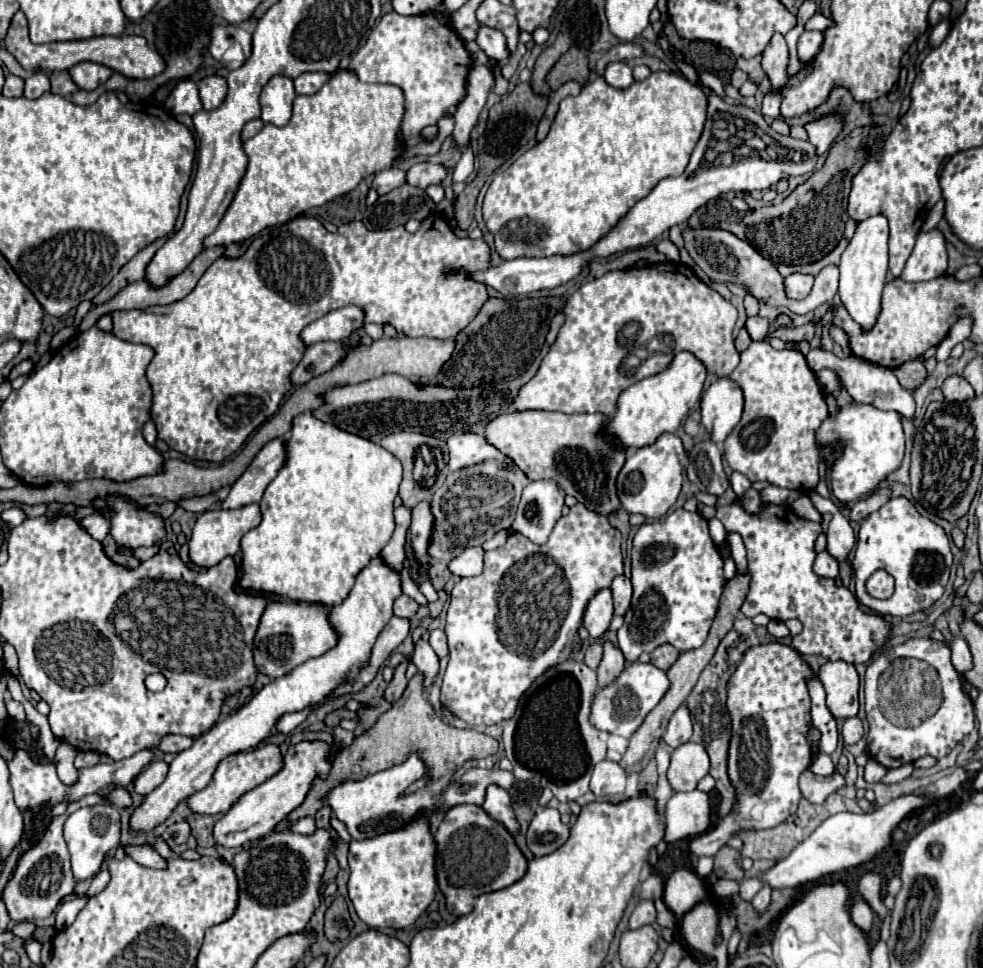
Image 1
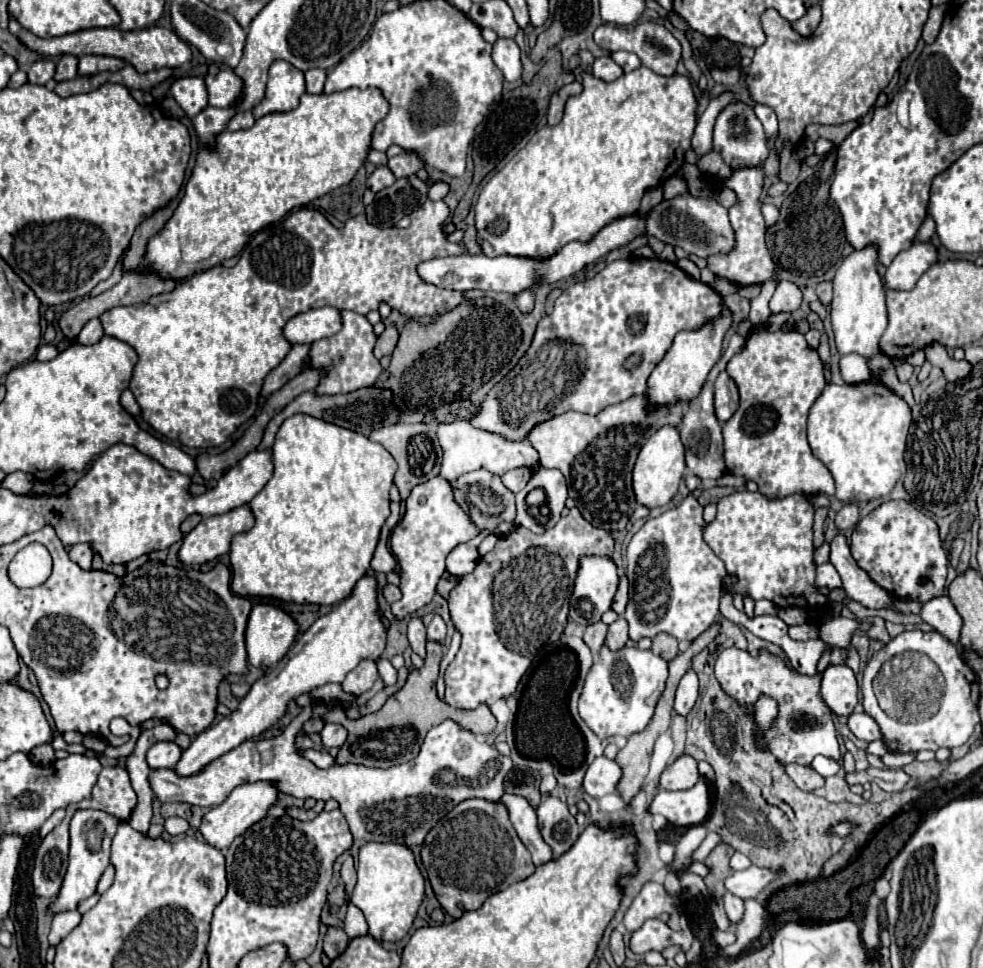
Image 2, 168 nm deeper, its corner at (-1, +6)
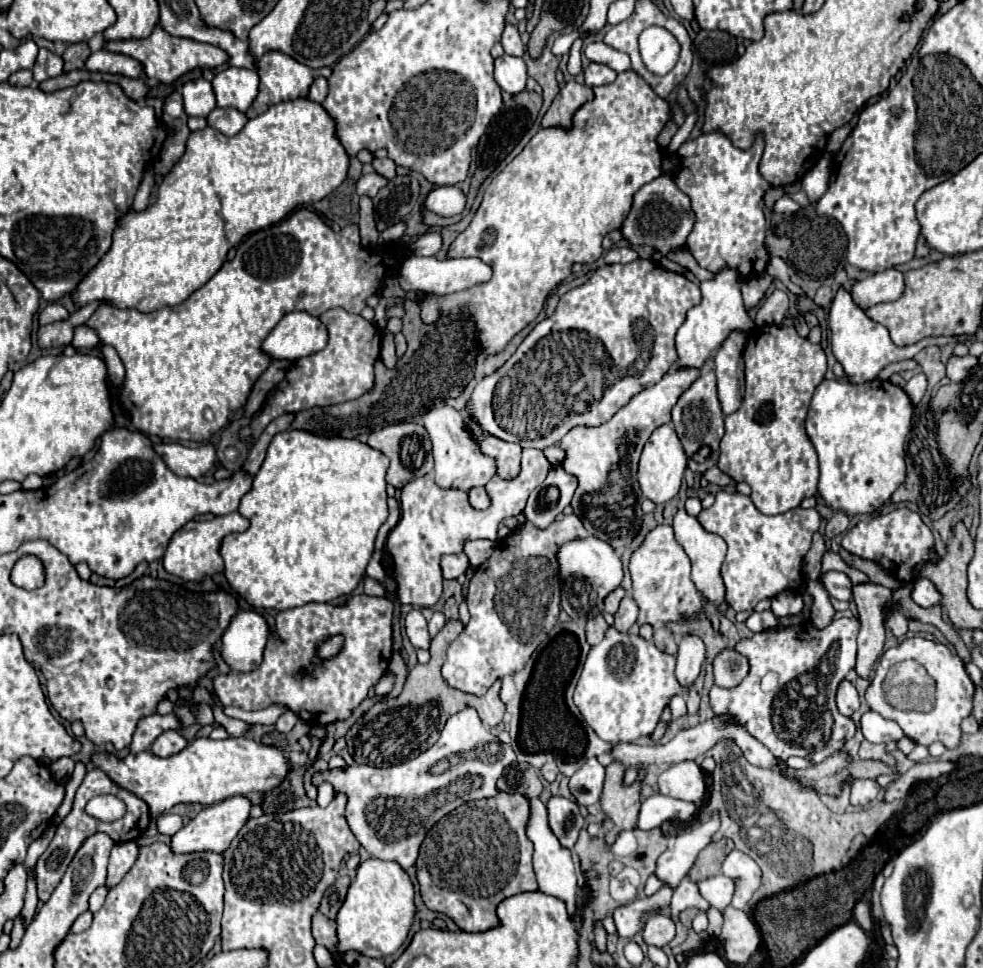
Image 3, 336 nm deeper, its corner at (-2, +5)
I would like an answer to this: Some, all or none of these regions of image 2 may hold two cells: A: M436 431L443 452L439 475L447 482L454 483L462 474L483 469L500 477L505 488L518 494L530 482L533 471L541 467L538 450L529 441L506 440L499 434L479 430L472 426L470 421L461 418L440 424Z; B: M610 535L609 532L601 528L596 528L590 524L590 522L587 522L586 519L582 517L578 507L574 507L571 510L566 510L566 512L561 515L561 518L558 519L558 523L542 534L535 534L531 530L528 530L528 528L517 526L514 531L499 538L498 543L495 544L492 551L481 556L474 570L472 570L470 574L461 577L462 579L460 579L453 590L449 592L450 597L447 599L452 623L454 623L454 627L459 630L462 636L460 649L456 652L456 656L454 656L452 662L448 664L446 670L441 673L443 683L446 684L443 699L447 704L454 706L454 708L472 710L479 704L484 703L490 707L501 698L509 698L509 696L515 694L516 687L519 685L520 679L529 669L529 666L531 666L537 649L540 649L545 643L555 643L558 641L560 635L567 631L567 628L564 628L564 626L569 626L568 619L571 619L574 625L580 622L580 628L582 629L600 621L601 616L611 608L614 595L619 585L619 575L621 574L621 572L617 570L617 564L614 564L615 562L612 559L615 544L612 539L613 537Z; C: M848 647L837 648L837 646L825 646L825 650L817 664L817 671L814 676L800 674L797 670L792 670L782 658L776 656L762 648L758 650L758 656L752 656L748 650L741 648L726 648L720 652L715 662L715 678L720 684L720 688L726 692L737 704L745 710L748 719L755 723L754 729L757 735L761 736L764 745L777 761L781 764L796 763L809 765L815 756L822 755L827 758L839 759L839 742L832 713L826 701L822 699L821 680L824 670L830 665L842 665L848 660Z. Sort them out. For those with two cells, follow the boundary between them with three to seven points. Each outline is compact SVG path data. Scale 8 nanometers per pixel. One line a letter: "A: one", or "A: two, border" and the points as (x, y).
A: two, border (533, 470), (526, 466), (514, 467), (498, 476)
B: two, border (611, 557), (609, 555), (584, 554), (577, 561), (576, 574), (569, 595), (569, 618)
C: two, border (752, 719), (754, 705), (763, 695), (771, 697), (776, 702), (776, 717), (761, 736)

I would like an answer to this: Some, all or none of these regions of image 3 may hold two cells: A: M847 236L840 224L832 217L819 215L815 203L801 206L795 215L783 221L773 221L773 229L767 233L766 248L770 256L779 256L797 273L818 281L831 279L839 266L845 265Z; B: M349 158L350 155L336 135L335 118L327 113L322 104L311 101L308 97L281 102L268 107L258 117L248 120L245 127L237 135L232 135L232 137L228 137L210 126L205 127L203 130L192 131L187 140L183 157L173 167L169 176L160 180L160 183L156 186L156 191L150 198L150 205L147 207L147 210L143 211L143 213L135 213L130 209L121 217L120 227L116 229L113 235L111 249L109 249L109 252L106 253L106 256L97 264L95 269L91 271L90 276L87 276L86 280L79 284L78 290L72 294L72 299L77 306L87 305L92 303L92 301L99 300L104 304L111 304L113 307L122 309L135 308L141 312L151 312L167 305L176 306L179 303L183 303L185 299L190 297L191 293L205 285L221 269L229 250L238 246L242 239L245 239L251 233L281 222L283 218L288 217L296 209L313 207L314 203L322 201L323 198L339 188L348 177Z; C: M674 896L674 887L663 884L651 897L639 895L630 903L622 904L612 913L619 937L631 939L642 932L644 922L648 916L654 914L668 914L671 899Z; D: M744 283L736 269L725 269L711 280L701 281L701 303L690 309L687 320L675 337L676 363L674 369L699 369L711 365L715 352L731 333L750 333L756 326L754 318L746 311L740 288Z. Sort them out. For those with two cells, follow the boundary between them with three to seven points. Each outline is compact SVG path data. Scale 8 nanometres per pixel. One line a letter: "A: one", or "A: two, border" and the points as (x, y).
A: one
B: one
C: one
D: one

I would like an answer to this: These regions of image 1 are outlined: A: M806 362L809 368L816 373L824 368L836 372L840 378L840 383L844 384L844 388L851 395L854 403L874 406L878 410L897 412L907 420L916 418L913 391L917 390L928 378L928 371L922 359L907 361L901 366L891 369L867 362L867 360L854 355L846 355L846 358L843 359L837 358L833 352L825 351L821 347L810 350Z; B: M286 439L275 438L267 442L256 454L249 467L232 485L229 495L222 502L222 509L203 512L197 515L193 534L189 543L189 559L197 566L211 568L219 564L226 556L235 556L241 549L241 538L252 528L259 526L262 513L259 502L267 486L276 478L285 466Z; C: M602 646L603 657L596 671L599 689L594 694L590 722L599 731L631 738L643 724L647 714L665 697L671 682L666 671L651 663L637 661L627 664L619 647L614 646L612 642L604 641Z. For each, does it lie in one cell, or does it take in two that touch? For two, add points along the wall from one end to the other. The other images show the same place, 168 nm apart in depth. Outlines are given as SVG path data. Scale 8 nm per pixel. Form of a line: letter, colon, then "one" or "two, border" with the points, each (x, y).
A: two, border (893, 369), (892, 373), (900, 385), (912, 393)
B: two, border (258, 503), (253, 502), (235, 508), (222, 509)
C: two, border (627, 664), (612, 682), (599, 688)

